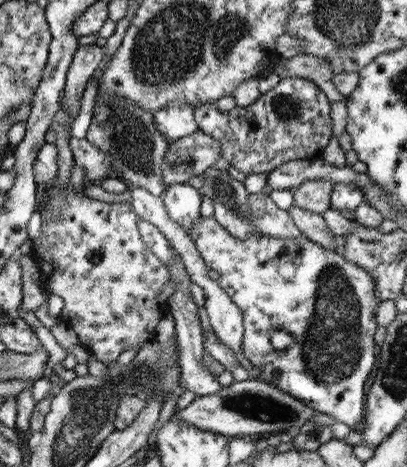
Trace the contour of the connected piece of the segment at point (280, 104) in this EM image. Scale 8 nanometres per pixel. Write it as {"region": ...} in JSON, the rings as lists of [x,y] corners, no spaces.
{"region":[[[283,77],[269,91],[246,107],[235,105],[229,111],[217,110],[215,102],[193,105],[193,117],[198,131],[209,134],[220,142],[221,159],[227,161],[243,175],[269,173],[285,162],[318,158],[333,137],[329,104],[323,92],[313,82],[300,77]]]}

